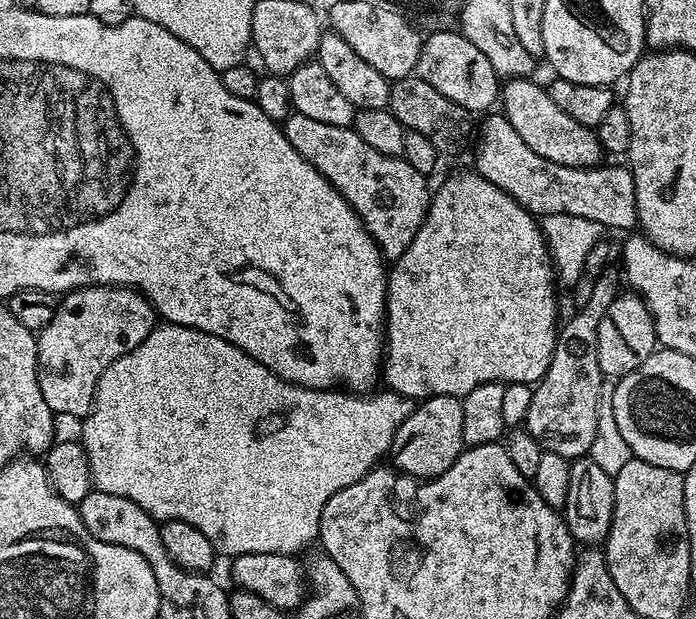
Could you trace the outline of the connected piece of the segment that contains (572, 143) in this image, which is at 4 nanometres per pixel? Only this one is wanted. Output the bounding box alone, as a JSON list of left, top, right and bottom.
[503,78,602,168]

